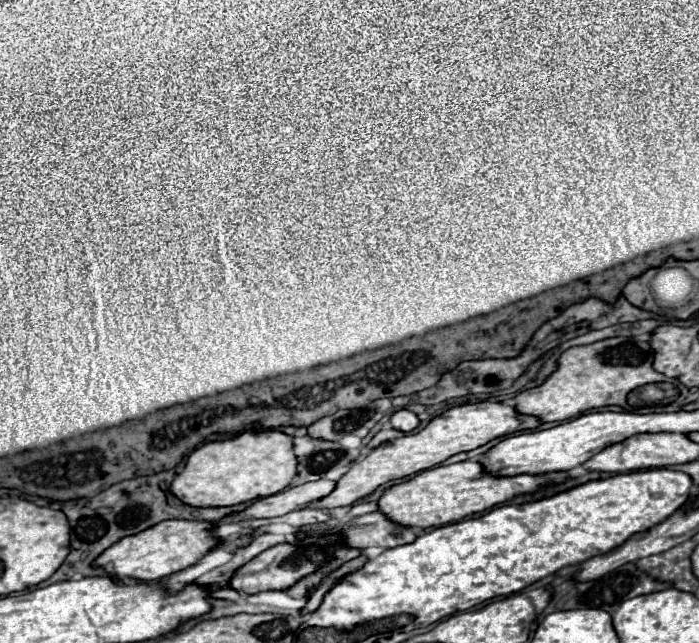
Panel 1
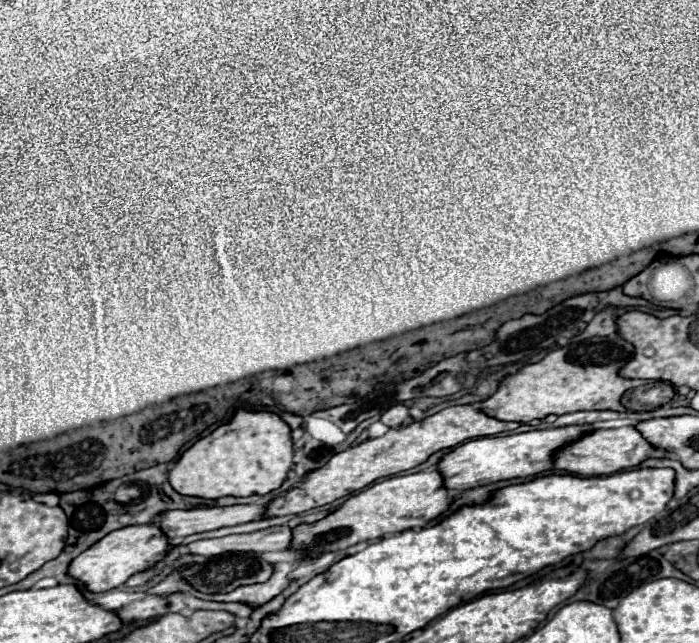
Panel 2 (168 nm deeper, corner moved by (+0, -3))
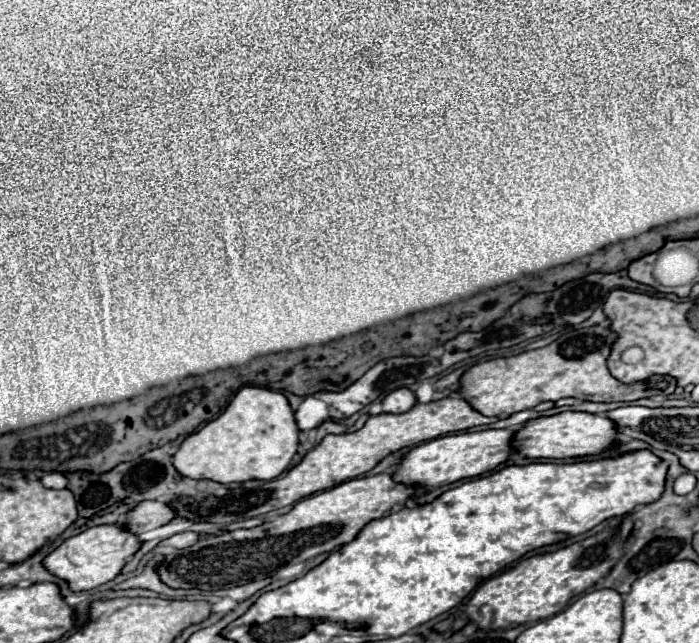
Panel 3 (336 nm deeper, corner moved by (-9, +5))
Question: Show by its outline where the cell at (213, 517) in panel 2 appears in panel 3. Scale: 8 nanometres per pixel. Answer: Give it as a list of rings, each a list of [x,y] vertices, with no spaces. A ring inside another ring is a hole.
[[[140,502],[130,510],[130,514],[122,516],[122,526],[132,534],[142,534],[146,530],[168,524],[176,514],[164,502]]]

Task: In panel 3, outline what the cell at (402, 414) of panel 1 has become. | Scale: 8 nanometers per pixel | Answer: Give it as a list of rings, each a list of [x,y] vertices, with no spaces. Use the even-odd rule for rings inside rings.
[[[408,388],[392,390],[392,392],[386,394],[386,398],[382,400],[382,408],[384,408],[384,412],[392,412],[392,414],[408,412],[414,404],[416,404],[416,396],[414,396],[414,392],[408,390]]]

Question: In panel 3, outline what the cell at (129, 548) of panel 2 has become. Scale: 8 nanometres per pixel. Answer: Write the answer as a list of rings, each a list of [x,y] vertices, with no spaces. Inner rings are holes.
[[[120,524],[94,526],[64,540],[54,552],[50,552],[42,560],[42,564],[52,576],[66,580],[72,592],[92,590],[92,588],[98,588],[100,584],[114,580],[114,576],[122,570],[122,566],[138,550],[138,546],[140,546],[140,540],[128,530],[124,530]]]

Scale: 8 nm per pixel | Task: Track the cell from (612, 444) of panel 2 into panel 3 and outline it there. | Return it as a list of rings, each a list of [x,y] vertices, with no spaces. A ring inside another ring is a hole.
[[[558,412],[554,416],[540,416],[522,424],[510,442],[516,454],[524,458],[548,458],[548,460],[562,460],[562,458],[576,458],[576,456],[590,456],[600,454],[602,450],[610,448],[616,440],[616,426],[600,414],[586,414],[586,412]]]

